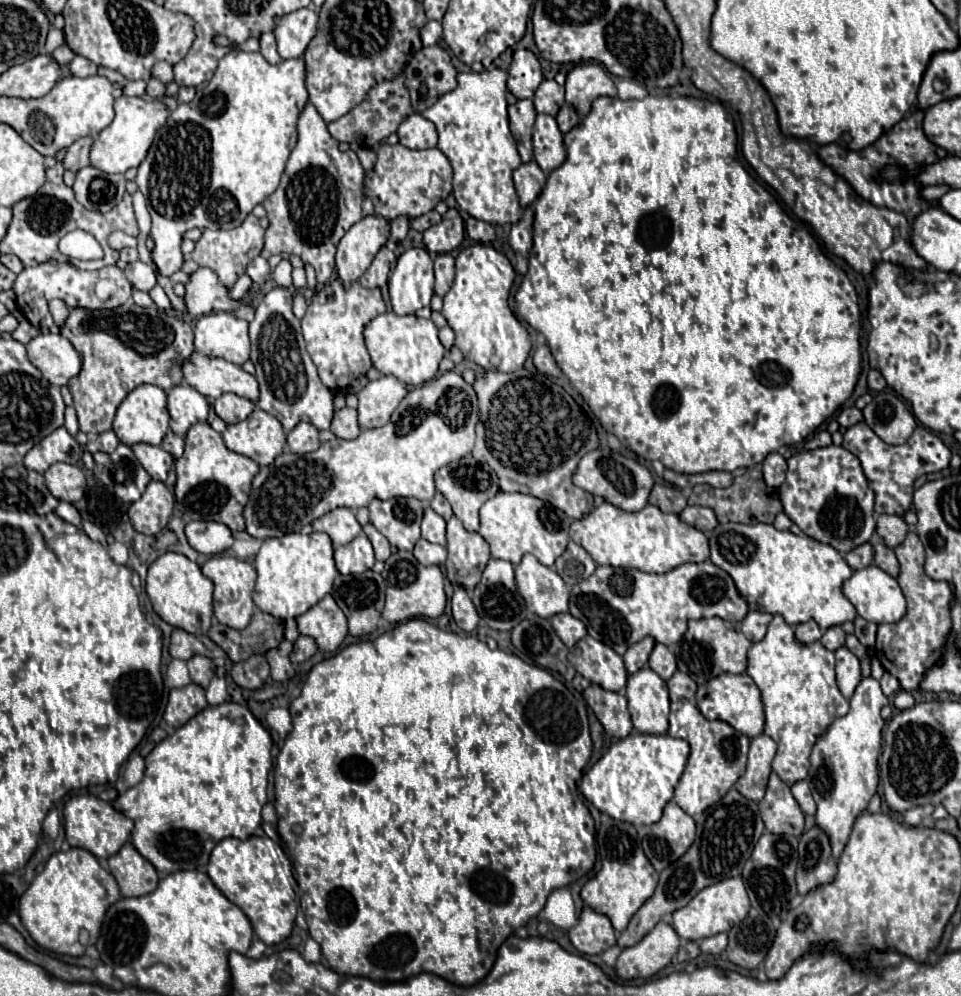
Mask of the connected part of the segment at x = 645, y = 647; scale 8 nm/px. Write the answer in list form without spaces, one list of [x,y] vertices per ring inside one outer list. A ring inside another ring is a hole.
[[[646,637],[640,643],[628,647],[628,651],[624,653],[624,665],[626,665],[626,671],[630,675],[648,665],[648,659],[650,659],[650,653],[652,653],[654,645],[656,645],[656,641],[652,637]]]

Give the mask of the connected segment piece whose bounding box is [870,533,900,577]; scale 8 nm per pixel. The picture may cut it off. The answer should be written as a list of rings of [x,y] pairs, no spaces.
[[[874,533],[870,539],[870,545],[874,547],[874,565],[878,565],[880,569],[884,569],[886,573],[890,573],[892,577],[900,575],[900,563],[894,555],[894,551],[890,547],[884,545],[884,541]]]

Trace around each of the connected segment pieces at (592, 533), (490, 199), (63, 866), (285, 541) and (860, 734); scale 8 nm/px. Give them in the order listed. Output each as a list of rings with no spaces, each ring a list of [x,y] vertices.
[[[602,503],[592,511],[592,515],[586,515],[584,519],[578,519],[570,525],[570,539],[580,547],[584,547],[592,555],[596,565],[610,565],[610,567],[624,567],[624,569],[632,567],[646,573],[666,573],[682,563],[702,563],[710,557],[708,537],[702,531],[684,523],[674,513],[662,513],[656,505],[646,505],[638,513],[628,513],[616,505]]]
[[[493,67],[481,72],[459,72],[458,87],[422,111],[422,117],[436,125],[438,149],[454,169],[458,207],[476,219],[498,225],[516,223],[522,213],[512,181],[512,173],[522,161],[508,127],[506,107],[506,73]]]
[[[70,849],[54,853],[42,873],[36,875],[32,885],[20,897],[20,919],[30,937],[46,951],[60,955],[82,957],[86,947],[80,945],[78,935],[82,929],[90,931],[92,919],[104,915],[110,905],[122,899],[116,879],[98,863],[98,859],[84,849]]]
[[[292,533],[280,539],[264,539],[256,555],[256,595],[254,603],[280,619],[296,619],[314,607],[332,591],[332,581],[338,575],[334,565],[332,539],[326,533]]]
[[[872,677],[862,679],[860,685],[856,687],[856,693],[850,699],[850,711],[848,715],[836,719],[832,723],[832,727],[820,737],[820,741],[814,745],[812,749],[812,757],[810,757],[810,773],[806,777],[812,797],[818,805],[816,811],[816,825],[828,835],[830,845],[832,845],[832,857],[838,861],[842,851],[844,851],[844,843],[848,841],[848,835],[852,831],[854,821],[866,811],[870,799],[876,795],[876,787],[878,787],[878,755],[882,749],[882,727],[884,727],[884,719],[880,717],[880,709],[888,705],[886,695],[880,689],[880,683]]]

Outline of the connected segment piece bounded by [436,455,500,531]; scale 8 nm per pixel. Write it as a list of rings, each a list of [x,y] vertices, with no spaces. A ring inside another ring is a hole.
[[[466,455],[462,459],[438,469],[436,471],[436,489],[450,501],[454,515],[464,523],[464,527],[468,531],[478,531],[480,507],[500,491],[496,473],[488,465],[482,465],[480,461],[476,461],[472,455]]]

